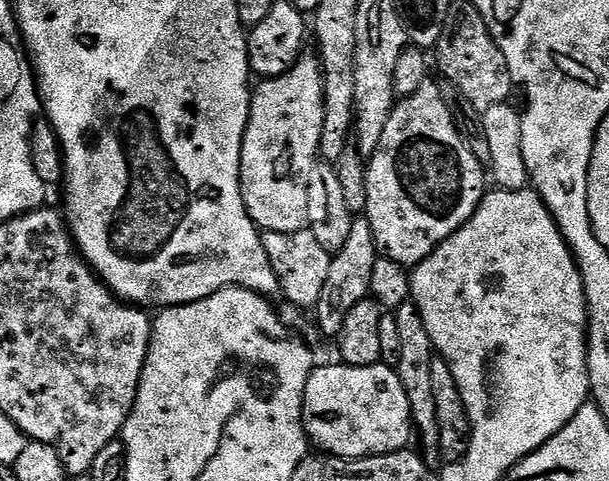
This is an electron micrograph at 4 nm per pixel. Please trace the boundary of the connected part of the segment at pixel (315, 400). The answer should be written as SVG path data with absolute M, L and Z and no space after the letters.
M339 364L340 366L320 366L317 365L312 371L312 375L308 378L308 383L304 389L304 433L308 435L313 443L316 442L321 446L321 451L327 452L329 455L335 456L341 460L351 460L353 458L371 458L374 454L394 454L397 450L403 450L409 445L408 441L414 438L414 427L412 425L412 413L410 412L410 400L406 396L406 388L402 384L399 373L395 369L392 370L385 364L377 364L374 366L349 366L347 364Z

